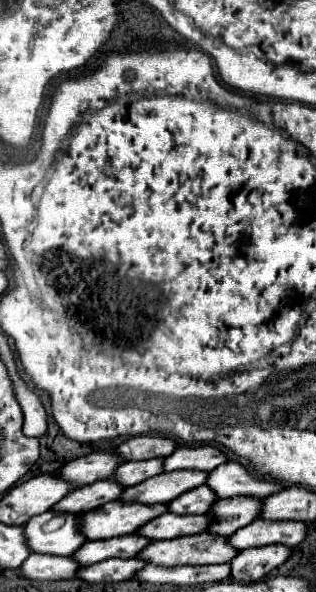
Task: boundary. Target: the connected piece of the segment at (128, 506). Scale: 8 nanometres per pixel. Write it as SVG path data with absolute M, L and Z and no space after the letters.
M111 501L93 511L87 511L81 521L81 529L89 541L111 539L119 535L137 533L149 519L167 513L167 503L155 503L153 507L143 503Z

